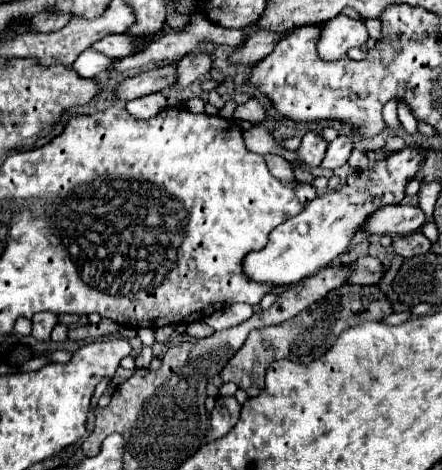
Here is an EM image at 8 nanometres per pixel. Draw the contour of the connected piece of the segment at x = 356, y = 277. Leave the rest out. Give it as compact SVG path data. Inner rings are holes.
M363 257L349 265L351 265L351 279L347 279L347 283L377 285L379 279L383 277L383 265L375 257Z

